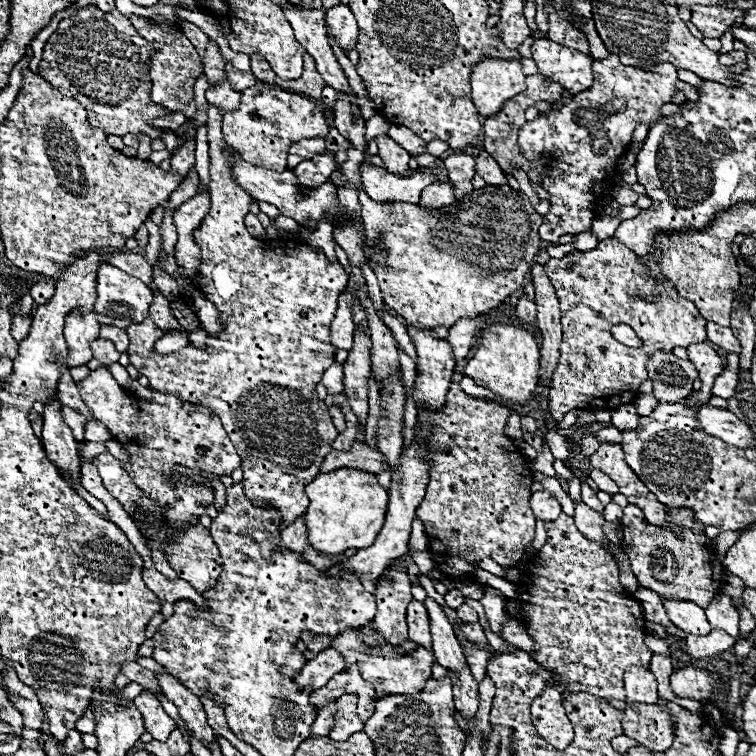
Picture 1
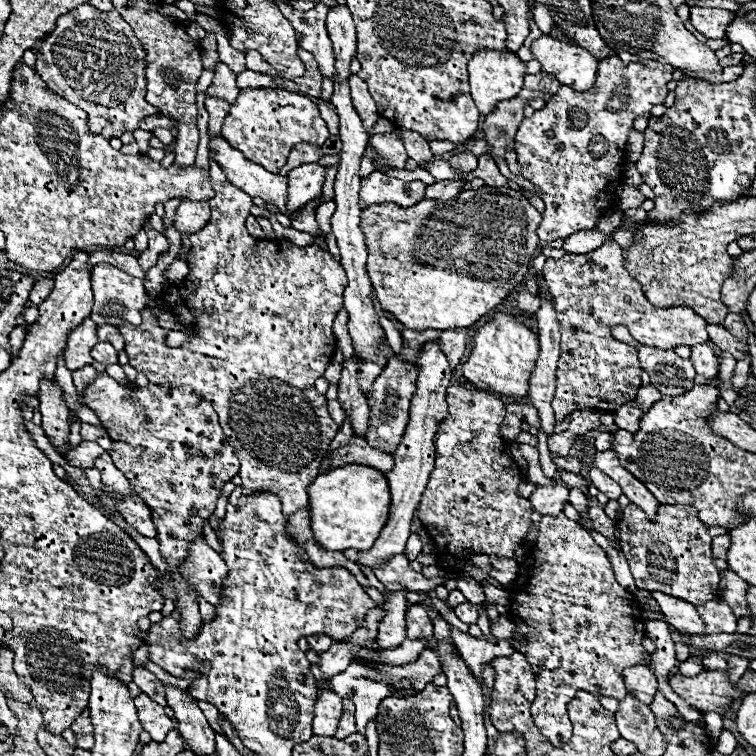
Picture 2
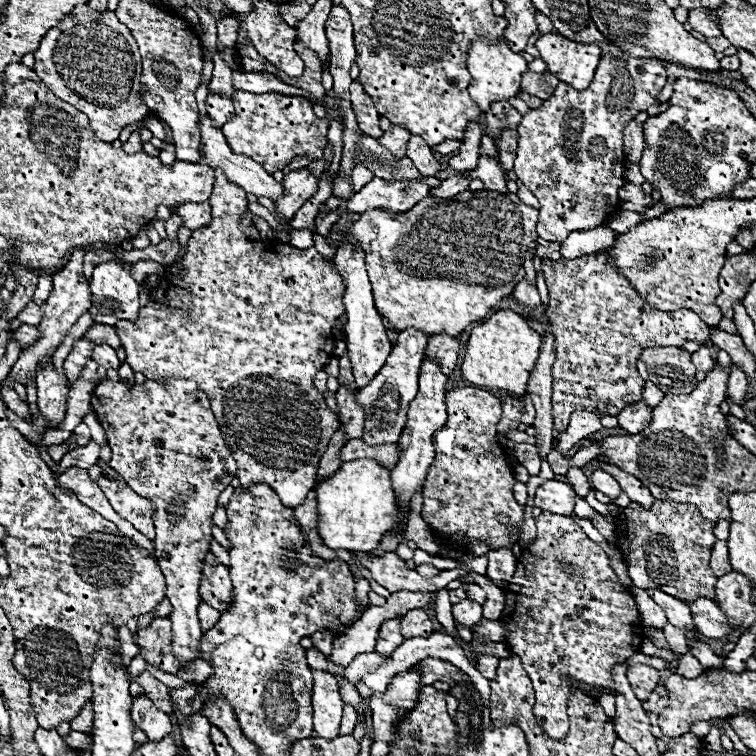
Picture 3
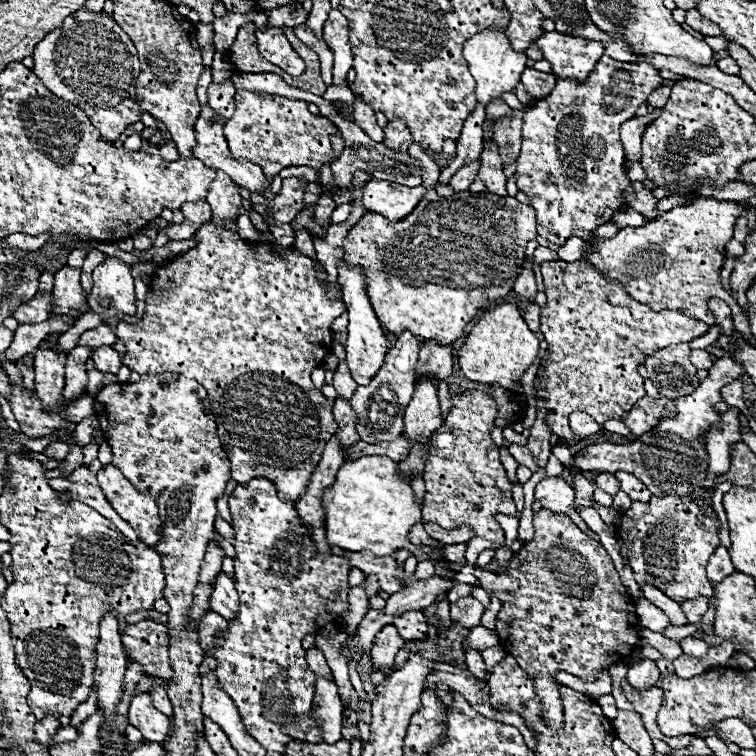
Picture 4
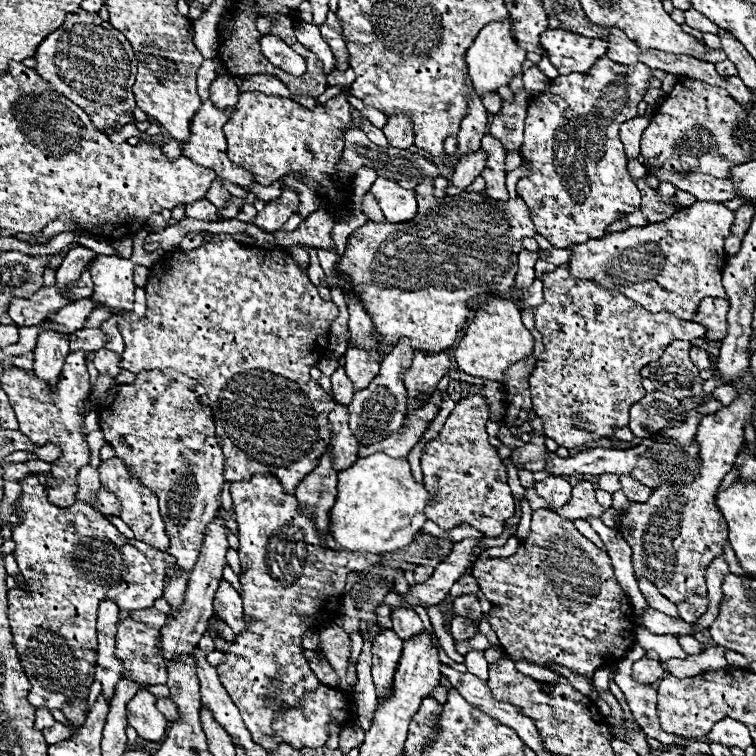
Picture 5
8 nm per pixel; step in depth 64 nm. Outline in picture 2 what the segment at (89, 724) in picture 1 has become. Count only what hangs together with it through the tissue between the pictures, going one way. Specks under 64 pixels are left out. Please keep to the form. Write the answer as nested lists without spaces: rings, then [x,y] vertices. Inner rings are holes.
[[[88,708],[86,712],[82,712],[78,716],[78,720],[74,720],[74,726],[70,726],[72,732],[76,734],[92,734],[92,722],[90,722],[90,714],[88,714]]]

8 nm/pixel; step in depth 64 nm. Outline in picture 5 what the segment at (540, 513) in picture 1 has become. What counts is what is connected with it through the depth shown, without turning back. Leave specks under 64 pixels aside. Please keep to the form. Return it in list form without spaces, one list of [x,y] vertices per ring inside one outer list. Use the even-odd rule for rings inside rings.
[[[562,476],[544,478],[542,482],[536,482],[534,488],[538,496],[542,496],[550,506],[556,508],[562,508],[570,500],[570,492],[572,492],[572,486]]]

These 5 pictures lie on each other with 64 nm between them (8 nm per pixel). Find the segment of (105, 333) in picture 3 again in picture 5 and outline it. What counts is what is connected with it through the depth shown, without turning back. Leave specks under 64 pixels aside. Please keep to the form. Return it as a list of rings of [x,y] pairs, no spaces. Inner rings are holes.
[[[82,328],[70,334],[70,352],[96,352],[104,346],[106,338],[100,328]]]

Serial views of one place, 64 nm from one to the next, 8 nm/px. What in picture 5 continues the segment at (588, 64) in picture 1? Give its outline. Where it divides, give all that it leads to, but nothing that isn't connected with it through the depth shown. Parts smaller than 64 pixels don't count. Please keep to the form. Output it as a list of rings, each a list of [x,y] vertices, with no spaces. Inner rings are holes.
[[[564,28],[546,30],[540,36],[540,44],[560,74],[582,74],[590,68],[590,64],[594,64],[594,60],[598,60],[598,56],[604,56],[608,50],[608,42],[602,38],[586,38]]]

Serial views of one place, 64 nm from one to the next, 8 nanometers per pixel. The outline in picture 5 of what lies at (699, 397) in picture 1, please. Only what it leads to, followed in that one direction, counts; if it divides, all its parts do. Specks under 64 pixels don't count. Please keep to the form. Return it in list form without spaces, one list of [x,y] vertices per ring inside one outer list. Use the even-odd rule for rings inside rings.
[[[690,348],[690,360],[692,360],[692,364],[696,366],[696,368],[700,368],[700,370],[706,370],[706,368],[710,368],[710,360],[708,360],[708,354],[704,352],[704,350],[700,350],[700,348]]]

